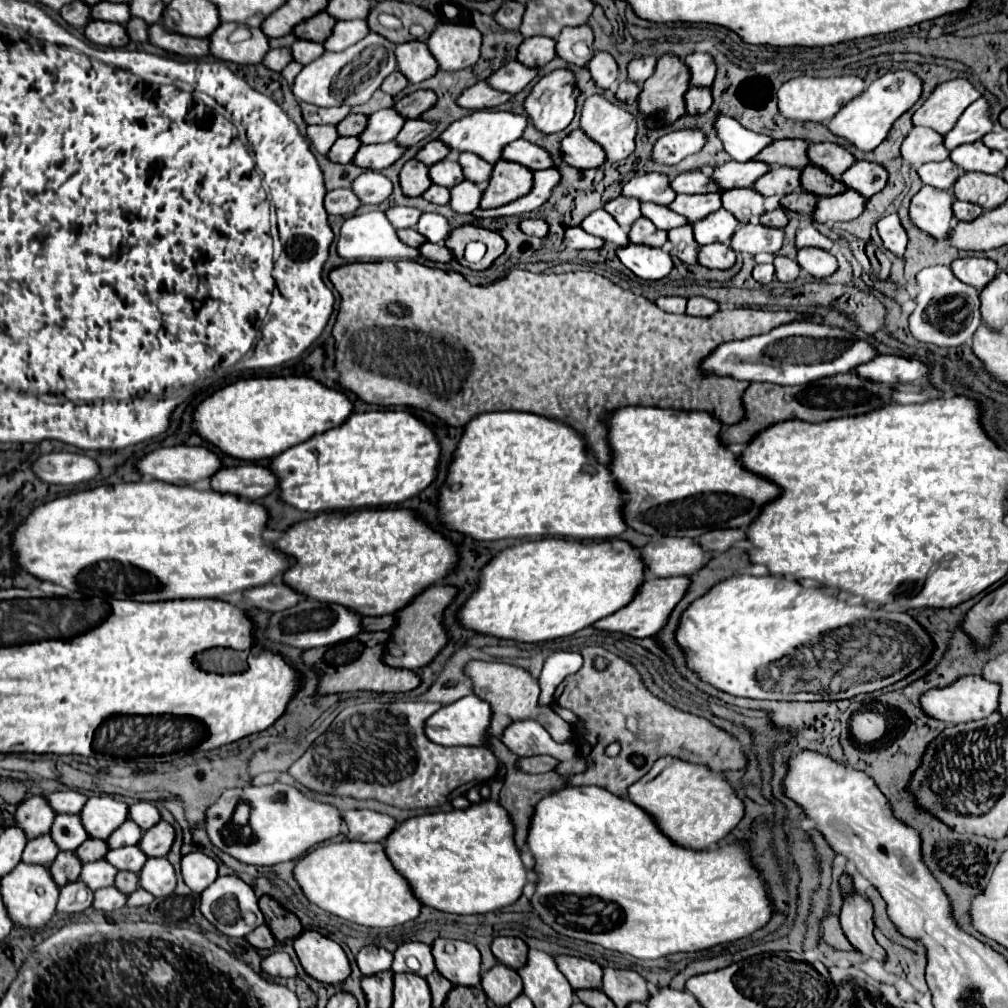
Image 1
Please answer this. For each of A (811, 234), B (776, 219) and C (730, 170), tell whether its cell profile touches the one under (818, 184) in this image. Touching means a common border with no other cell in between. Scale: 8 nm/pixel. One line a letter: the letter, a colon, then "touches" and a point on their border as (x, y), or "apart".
A: apart
B: apart
C: apart

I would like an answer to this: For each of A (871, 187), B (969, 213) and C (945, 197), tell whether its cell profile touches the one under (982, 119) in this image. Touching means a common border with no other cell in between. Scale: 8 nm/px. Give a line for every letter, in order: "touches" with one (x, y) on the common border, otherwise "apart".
A: apart
B: apart
C: apart

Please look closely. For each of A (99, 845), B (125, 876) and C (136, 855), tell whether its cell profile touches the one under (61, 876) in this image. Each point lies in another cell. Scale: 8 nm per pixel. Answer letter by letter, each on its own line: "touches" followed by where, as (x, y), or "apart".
A: touches (78, 857)
B: apart
C: apart

